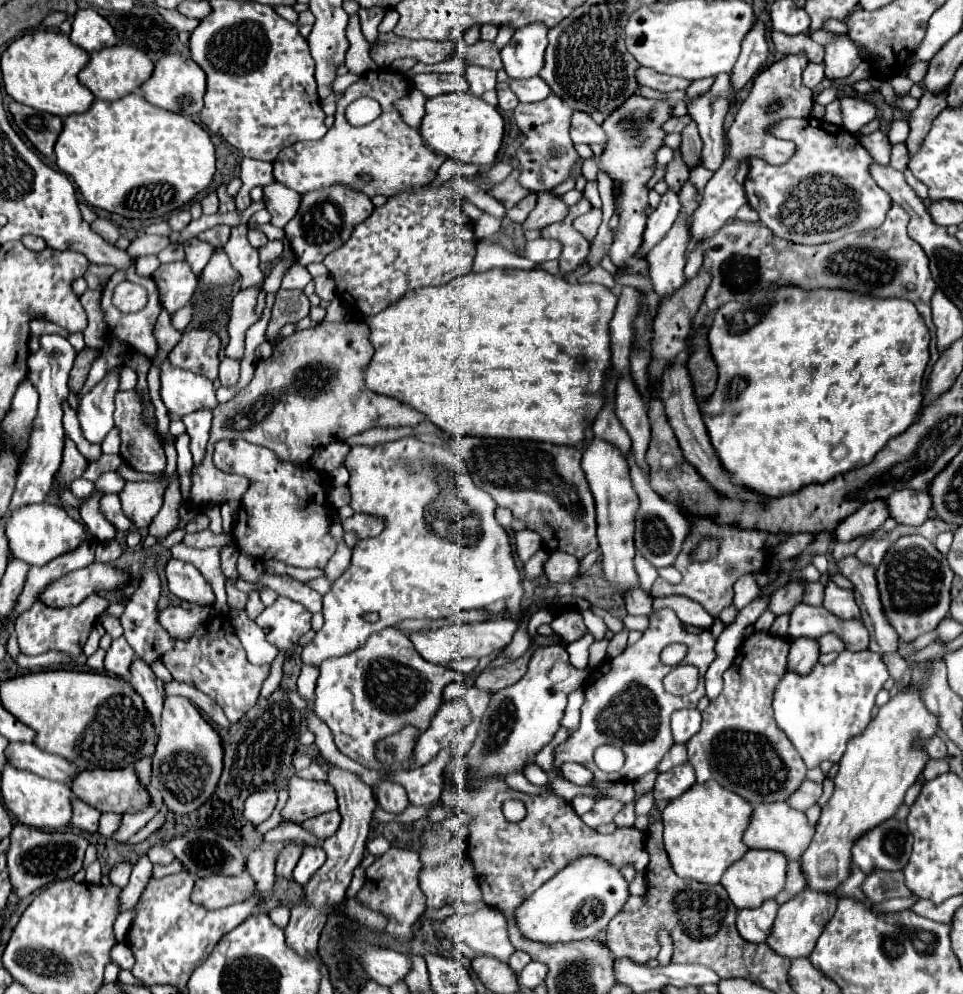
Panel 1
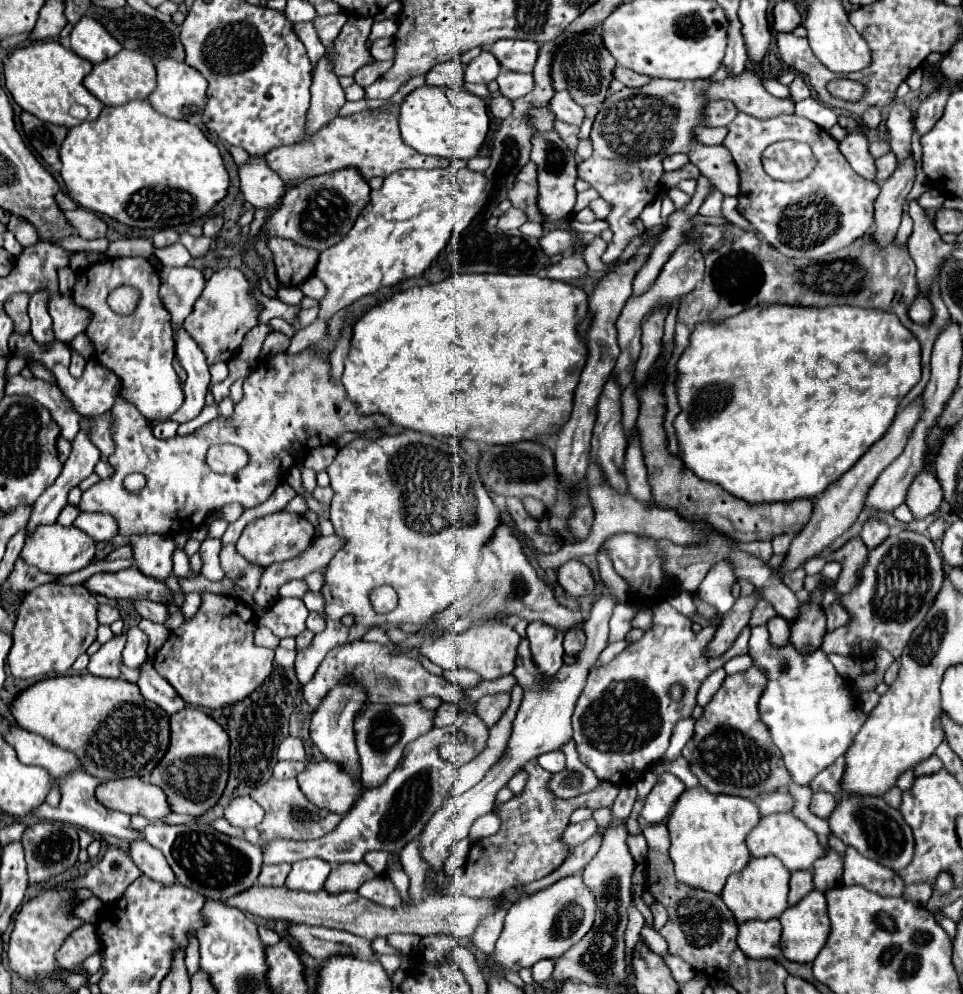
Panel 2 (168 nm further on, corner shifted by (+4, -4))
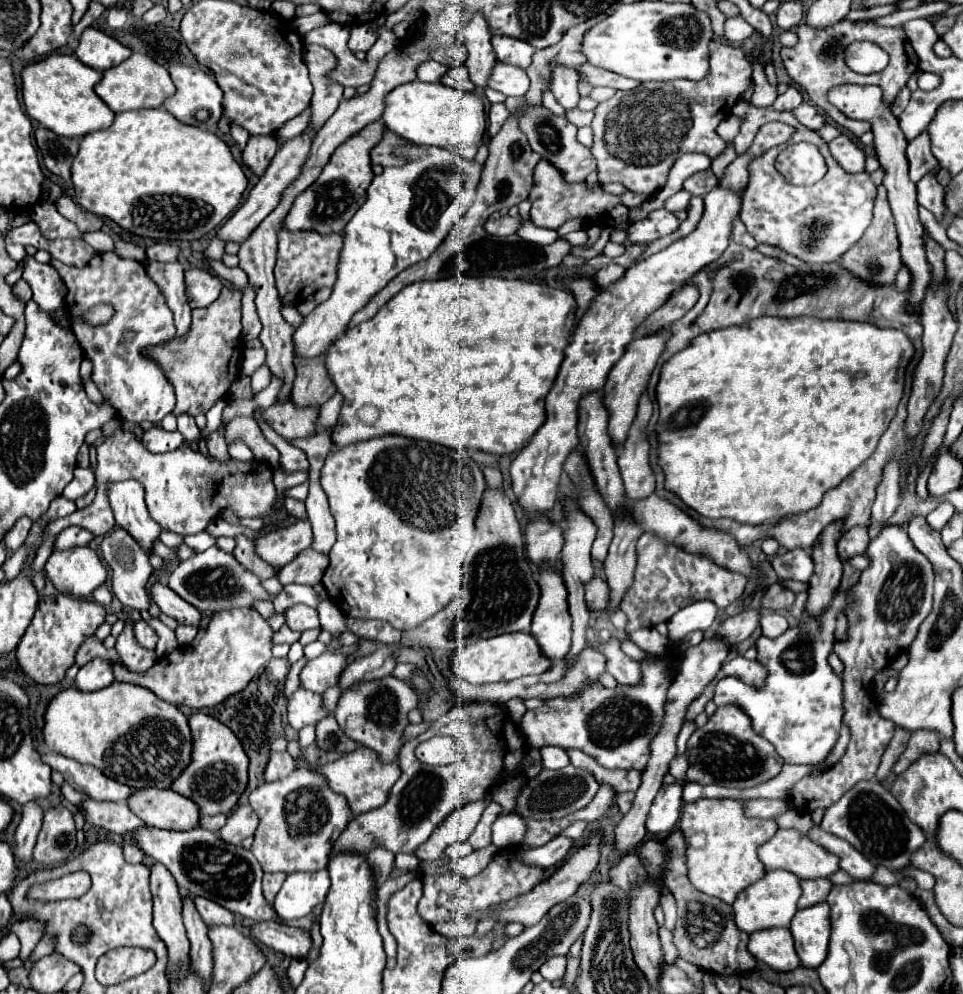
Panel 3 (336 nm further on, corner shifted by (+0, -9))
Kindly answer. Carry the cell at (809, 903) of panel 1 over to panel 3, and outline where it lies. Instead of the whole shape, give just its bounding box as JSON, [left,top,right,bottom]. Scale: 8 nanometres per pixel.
[790,903,830,967]

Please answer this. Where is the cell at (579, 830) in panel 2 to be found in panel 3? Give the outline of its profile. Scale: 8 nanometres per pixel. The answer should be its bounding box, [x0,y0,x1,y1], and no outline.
[522,835,574,869]

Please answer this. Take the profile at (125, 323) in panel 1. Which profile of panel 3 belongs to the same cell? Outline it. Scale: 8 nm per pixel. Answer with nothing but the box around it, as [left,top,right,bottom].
[52,253,176,423]

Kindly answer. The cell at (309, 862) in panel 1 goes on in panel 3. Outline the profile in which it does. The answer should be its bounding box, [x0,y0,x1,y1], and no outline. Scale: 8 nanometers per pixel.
[274,869,330,921]

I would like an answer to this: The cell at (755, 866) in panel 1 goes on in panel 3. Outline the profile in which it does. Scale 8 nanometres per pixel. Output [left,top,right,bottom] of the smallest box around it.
[732,869,802,933]

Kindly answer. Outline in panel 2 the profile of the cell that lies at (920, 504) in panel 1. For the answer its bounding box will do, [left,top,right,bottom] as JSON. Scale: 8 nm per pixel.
[906,472,942,518]

